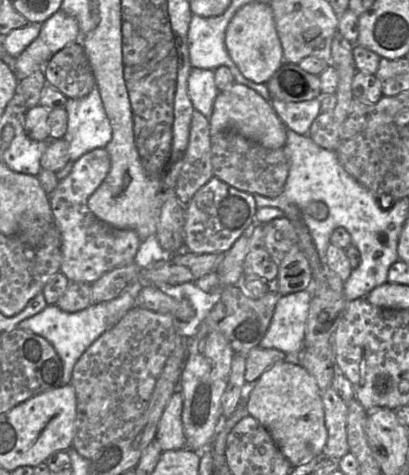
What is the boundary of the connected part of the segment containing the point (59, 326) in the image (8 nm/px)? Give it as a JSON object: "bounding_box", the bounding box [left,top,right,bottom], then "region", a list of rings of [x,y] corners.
{"bounding_box":[17,282,142,386],"region":[[[133,282],[129,288],[123,291],[118,297],[90,304],[86,309],[77,312],[66,312],[60,309],[57,305],[47,305],[38,314],[21,321],[17,328],[30,331],[48,340],[59,355],[63,374],[60,386],[65,386],[71,382],[73,368],[85,352],[85,350],[105,331],[112,328],[120,319],[136,305],[136,291],[142,287],[138,282]]]}

